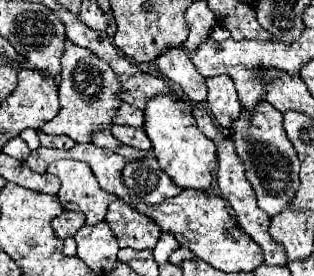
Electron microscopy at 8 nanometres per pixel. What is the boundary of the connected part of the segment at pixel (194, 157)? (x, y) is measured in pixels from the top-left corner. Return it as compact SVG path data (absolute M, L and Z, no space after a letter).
M155 96L145 108L145 132L153 144L153 156L159 160L161 170L171 176L179 188L191 188L207 192L213 184L213 172L217 164L215 144L197 128L195 118L185 102L177 102L171 96Z

